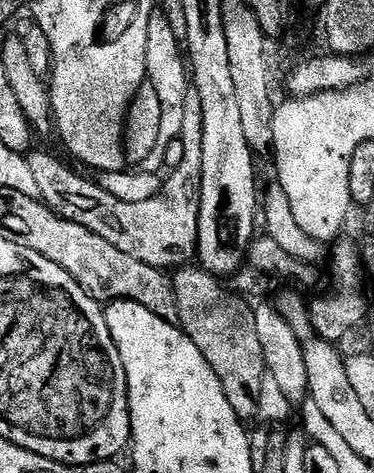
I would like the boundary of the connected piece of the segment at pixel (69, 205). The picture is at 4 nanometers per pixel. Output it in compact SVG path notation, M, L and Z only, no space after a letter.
M188 101L183 108L185 121L181 143L187 148L175 172L165 179L165 193L154 195L149 201L117 201L117 197L99 186L94 178L86 179L73 168L66 167L57 156L35 149L26 158L40 189L39 199L65 221L85 225L85 229L97 233L97 237L105 237L109 245L117 245L121 253L129 253L129 257L137 257L137 261L145 261L145 265L164 269L188 266L196 258L199 249L203 118L199 102Z

